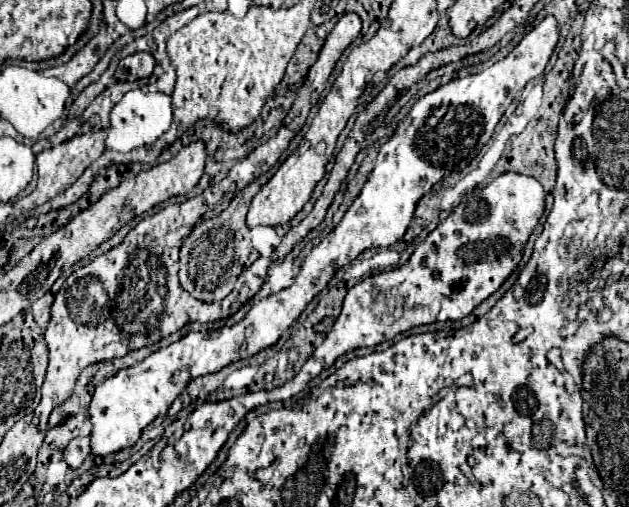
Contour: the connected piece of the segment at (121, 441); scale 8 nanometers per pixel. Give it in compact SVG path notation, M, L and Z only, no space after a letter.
M546 16L506 58L498 60L494 66L464 78L454 78L422 96L398 124L392 138L382 144L374 170L370 172L362 192L352 202L342 222L316 248L312 248L290 288L256 302L238 324L222 326L210 332L188 332L178 342L156 350L130 368L120 370L96 388L90 402L92 452L106 456L134 446L142 430L158 414L168 412L174 398L192 378L218 372L230 362L248 358L276 344L290 324L306 310L308 302L330 282L338 268L350 264L368 248L388 248L396 244L404 236L418 200L430 192L436 182L444 180L452 172L464 170L478 156L516 94L544 72L558 44L558 36L556 18Z

